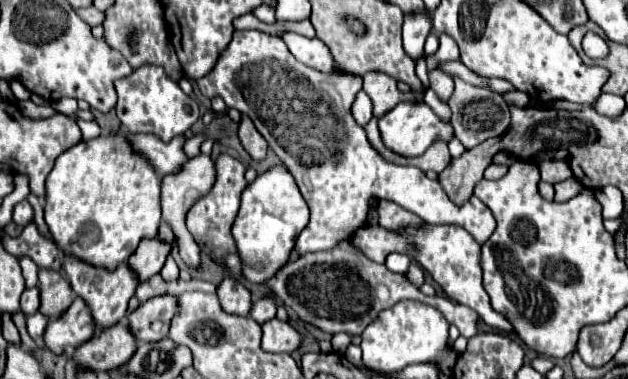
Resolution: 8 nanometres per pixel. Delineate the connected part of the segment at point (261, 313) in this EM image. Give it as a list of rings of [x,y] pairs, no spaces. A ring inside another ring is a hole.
[[[263,295],[261,299],[257,299],[253,303],[253,309],[251,309],[251,315],[253,319],[257,319],[261,325],[269,319],[275,317],[275,307],[277,307],[277,301],[273,295]]]

